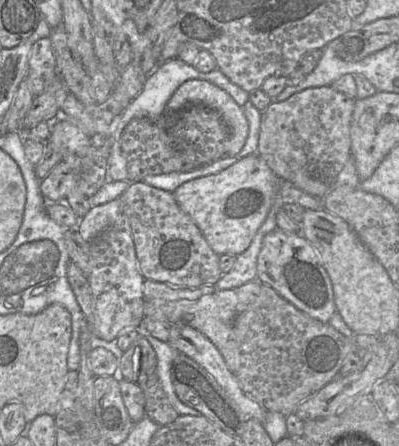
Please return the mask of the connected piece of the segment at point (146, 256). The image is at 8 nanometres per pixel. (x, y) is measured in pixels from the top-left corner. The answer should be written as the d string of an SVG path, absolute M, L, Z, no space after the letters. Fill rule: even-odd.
M138 181L129 184L120 200L122 213L129 220L138 267L144 279L165 283L171 287L199 288L216 284L222 276L219 255L208 245L196 223L179 207L173 193Z

